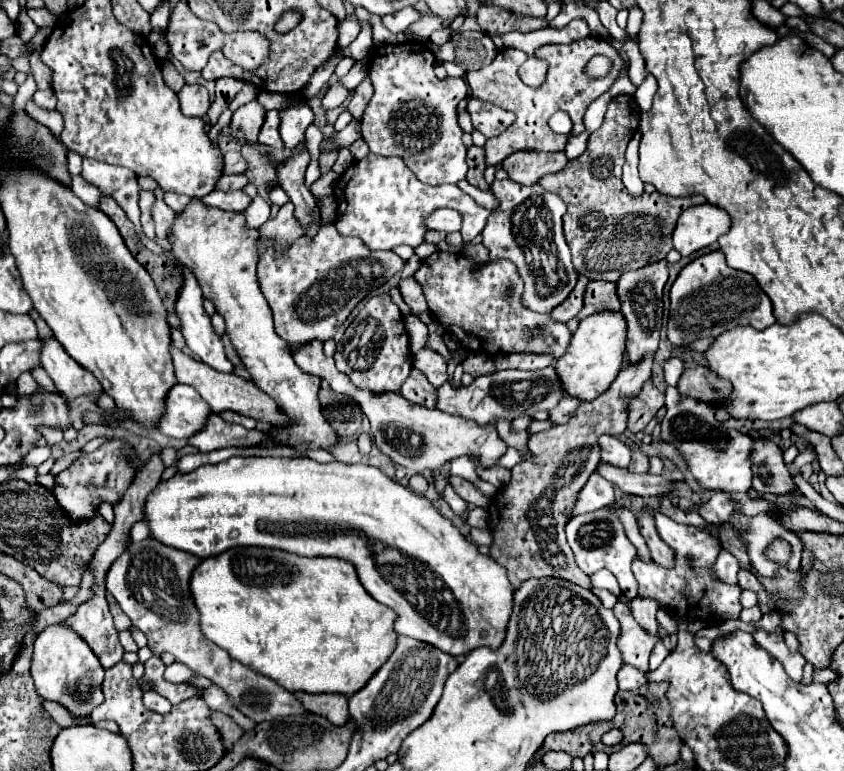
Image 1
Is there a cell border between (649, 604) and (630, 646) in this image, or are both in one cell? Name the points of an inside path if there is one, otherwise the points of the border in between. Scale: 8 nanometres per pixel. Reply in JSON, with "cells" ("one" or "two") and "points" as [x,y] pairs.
{"cells":"two","points":[[628,603],[635,621],[651,635],[657,636],[658,634]]}

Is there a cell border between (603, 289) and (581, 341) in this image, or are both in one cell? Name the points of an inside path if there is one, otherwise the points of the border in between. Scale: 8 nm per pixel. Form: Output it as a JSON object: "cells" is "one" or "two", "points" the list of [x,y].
{"cells":"two","points":[[580,322],[583,319],[590,317],[591,315],[596,315],[597,313],[600,313],[601,311],[620,310]]}

